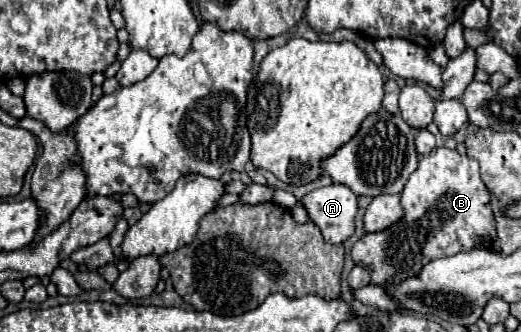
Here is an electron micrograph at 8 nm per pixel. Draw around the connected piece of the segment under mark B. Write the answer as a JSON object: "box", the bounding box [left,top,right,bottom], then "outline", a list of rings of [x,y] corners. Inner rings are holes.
{"box":[351,148,495,284],"outline":[[[435,148],[423,156],[401,192],[401,204],[405,216],[397,224],[383,232],[365,234],[351,250],[355,264],[371,272],[371,284],[399,284],[435,258],[469,252],[481,236],[487,246],[495,238],[495,218],[489,192],[481,180],[479,162],[457,150]]]}

